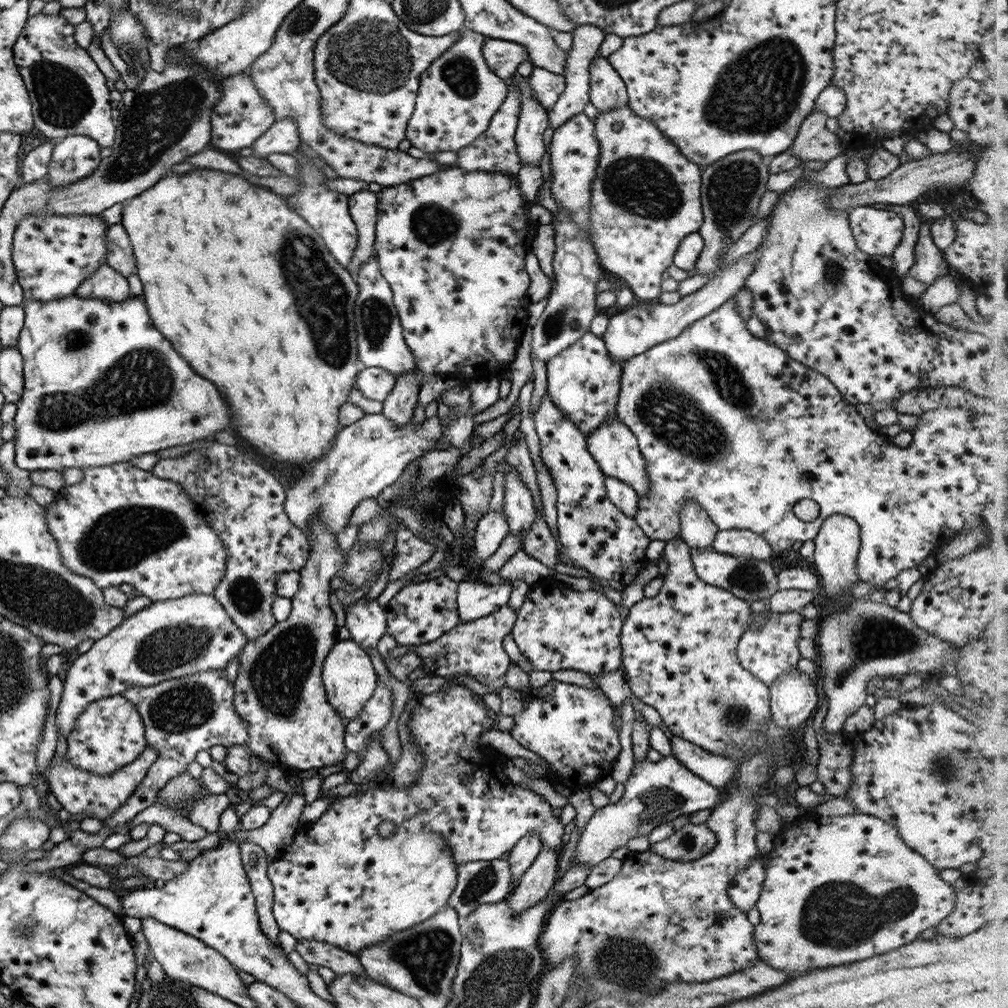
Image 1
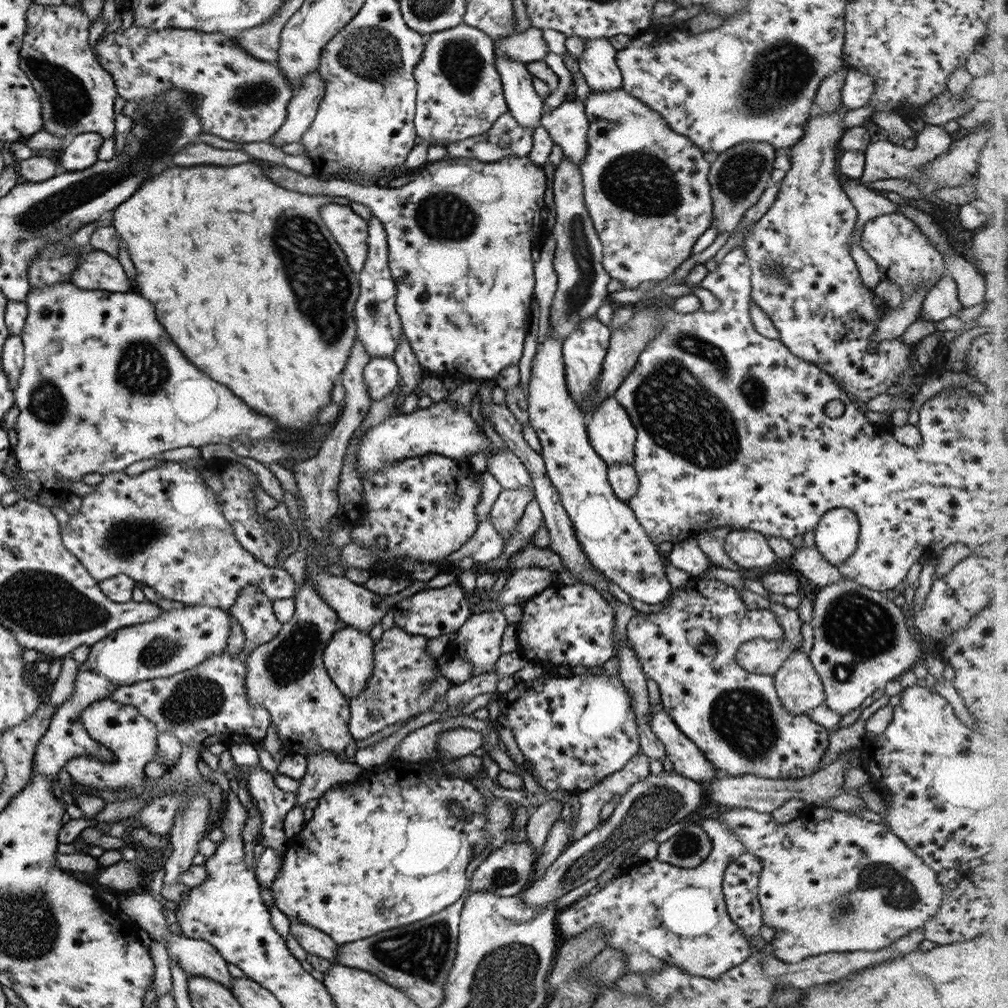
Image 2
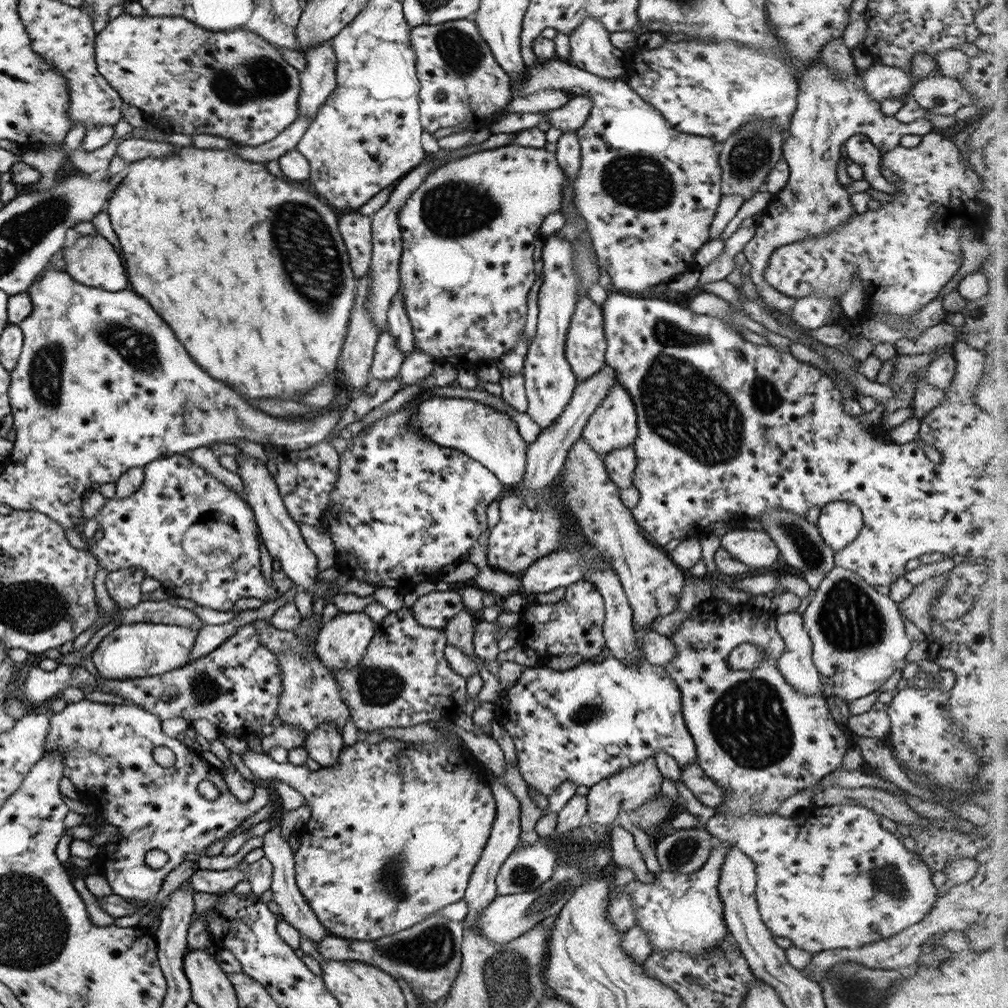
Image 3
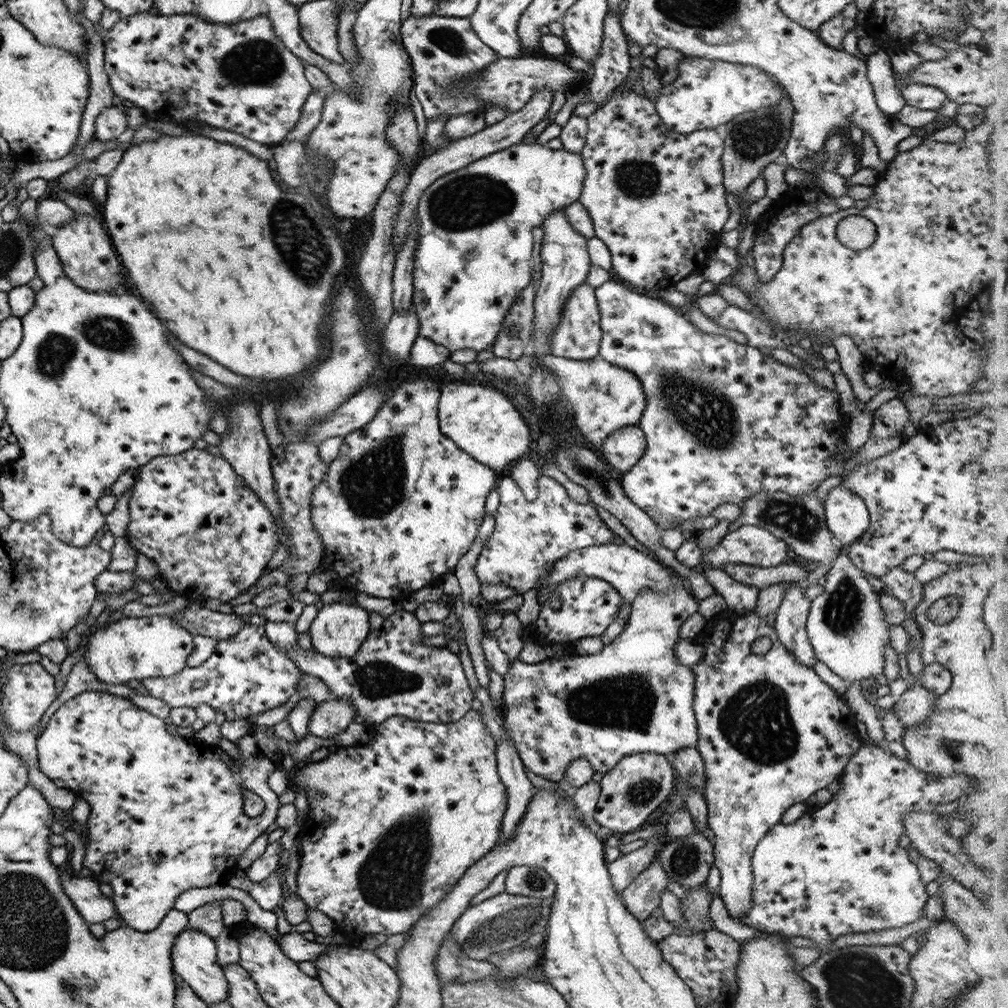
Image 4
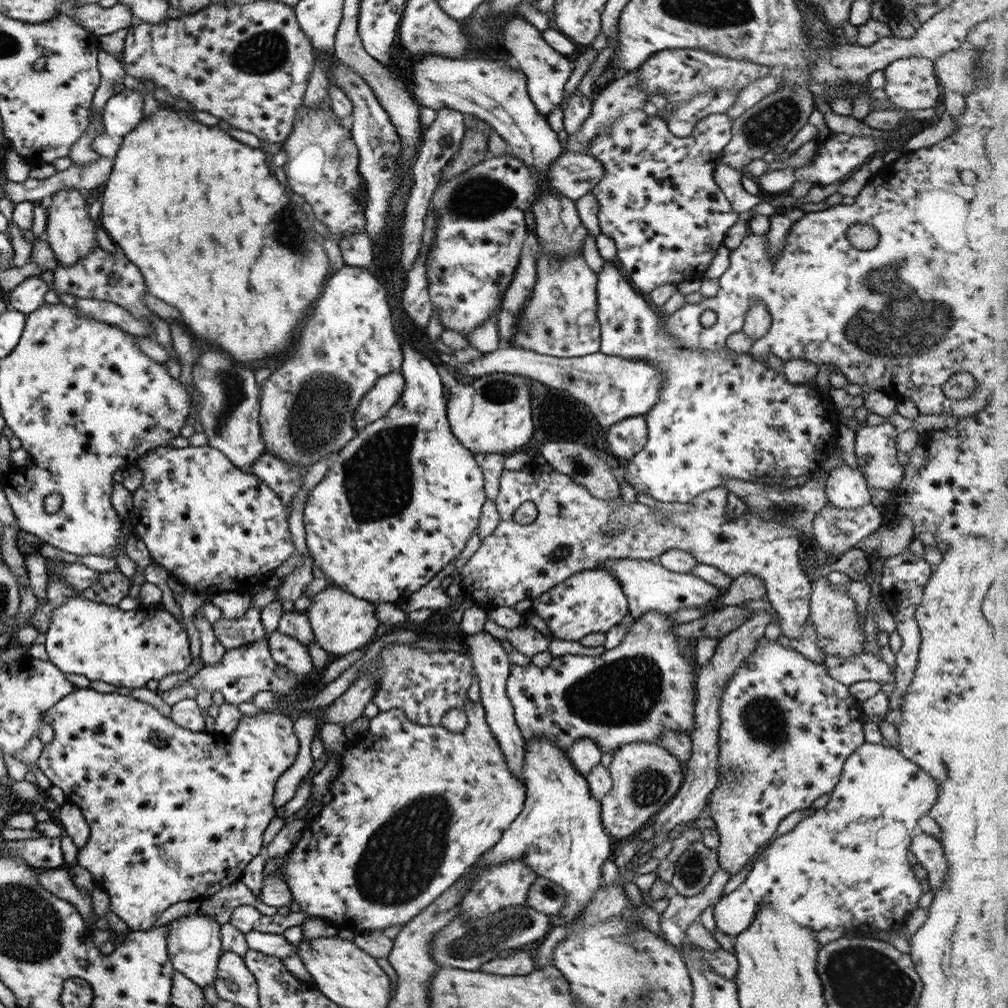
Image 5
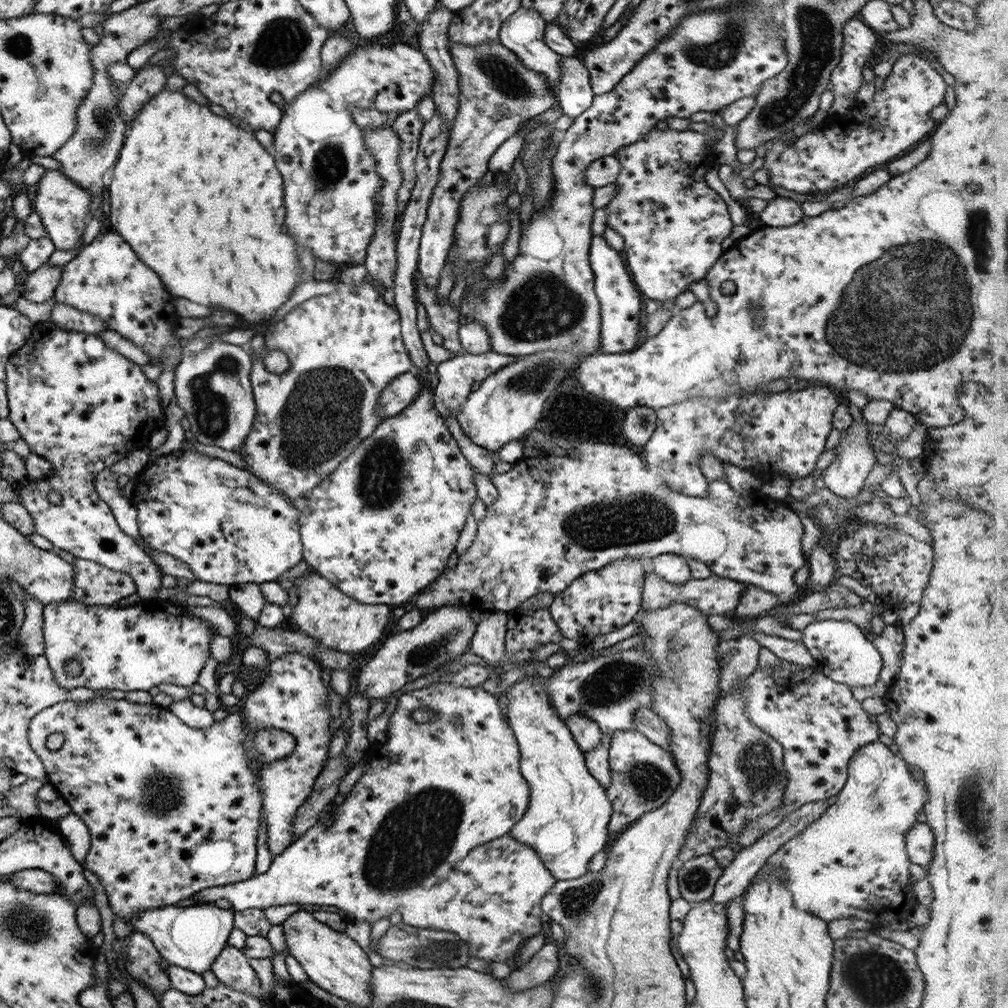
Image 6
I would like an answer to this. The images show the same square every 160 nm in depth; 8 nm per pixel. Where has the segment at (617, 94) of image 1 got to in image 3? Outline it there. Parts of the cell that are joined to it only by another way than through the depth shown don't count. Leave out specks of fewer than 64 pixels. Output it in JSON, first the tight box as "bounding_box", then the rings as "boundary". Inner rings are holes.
{"bounding_box":[568,19,624,79],"boundary":[[[583,19],[568,36],[569,58],[576,66],[602,79],[617,79],[624,72],[624,52],[610,44],[610,32],[597,19]]]}

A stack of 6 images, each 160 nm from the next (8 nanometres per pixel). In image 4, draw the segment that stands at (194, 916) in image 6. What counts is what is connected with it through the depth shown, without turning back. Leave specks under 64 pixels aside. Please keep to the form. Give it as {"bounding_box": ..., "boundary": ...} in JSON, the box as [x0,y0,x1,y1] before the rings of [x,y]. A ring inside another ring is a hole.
{"bounding_box":[170,929,227,1006],"boundary":[[[183,929],[174,938],[170,950],[170,963],[182,982],[186,982],[203,1003],[209,1006],[227,1001],[227,981],[220,964],[216,961],[216,944],[210,936],[195,929]]]}

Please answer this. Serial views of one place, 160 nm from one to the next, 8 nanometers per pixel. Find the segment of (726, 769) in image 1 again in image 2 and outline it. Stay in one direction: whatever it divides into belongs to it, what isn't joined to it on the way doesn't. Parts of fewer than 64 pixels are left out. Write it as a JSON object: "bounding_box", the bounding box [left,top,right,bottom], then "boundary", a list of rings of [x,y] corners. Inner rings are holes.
{"bounding_box":[648,703,720,782],"boundary":[[[661,703],[649,705],[648,722],[651,733],[661,742],[666,757],[673,764],[673,772],[699,782],[720,775],[697,747],[679,732]]]}

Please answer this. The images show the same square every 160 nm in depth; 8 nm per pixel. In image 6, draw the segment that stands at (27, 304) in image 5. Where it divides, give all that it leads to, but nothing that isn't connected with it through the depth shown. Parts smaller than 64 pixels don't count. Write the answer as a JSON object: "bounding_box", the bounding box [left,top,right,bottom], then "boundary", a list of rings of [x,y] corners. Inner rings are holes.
{"bounding_box":[23,263,61,302],"boundary":[[[47,263],[39,269],[33,270],[25,278],[23,285],[23,296],[29,302],[43,302],[51,298],[55,288],[59,285],[59,277],[61,277],[61,267],[48,266]]]}

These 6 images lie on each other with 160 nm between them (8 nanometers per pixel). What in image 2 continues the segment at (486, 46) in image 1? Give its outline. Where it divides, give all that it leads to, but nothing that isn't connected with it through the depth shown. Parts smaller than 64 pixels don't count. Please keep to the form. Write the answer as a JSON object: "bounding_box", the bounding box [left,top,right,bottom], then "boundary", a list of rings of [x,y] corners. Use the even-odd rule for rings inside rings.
{"bounding_box":[493,25,548,64],"boundary":[[[530,25],[521,33],[495,39],[493,50],[495,57],[507,57],[523,64],[542,62],[548,52],[547,45],[541,37],[541,31]]]}

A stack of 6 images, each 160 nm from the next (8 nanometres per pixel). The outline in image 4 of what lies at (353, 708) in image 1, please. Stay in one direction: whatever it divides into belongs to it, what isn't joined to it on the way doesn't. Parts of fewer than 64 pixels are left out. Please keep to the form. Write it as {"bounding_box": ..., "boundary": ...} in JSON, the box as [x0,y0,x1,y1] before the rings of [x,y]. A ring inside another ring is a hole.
{"bounding_box":[307,600,369,658],"boundary":[[[338,600],[322,605],[319,610],[316,610],[307,632],[314,652],[331,658],[353,656],[364,638],[367,638],[369,632],[367,616],[368,612],[354,602],[347,604]]]}

